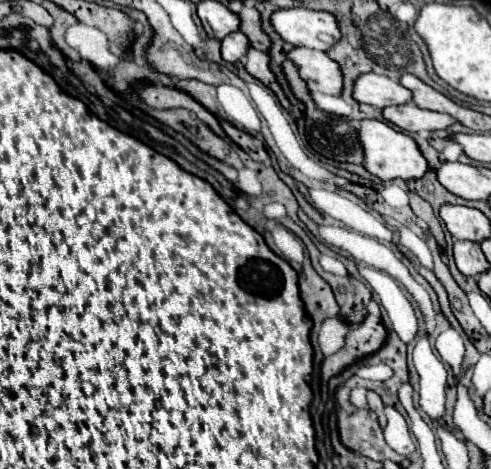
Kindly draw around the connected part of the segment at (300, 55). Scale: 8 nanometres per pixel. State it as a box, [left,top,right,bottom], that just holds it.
[288,48,342,96]

